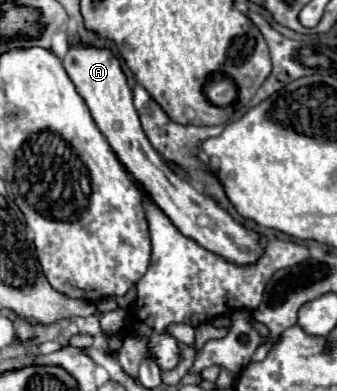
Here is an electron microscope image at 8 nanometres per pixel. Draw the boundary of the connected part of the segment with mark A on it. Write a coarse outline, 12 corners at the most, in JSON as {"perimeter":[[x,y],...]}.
{"perimeter":[[118,58],[62,60],[96,126],[174,226],[252,264],[258,238],[150,146]]}

